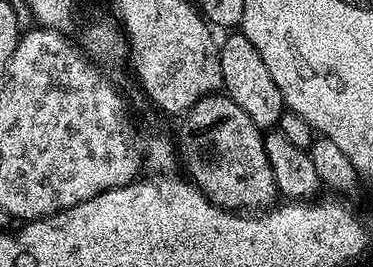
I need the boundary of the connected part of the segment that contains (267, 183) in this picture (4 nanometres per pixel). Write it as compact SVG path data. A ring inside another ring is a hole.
M226 94L207 96L179 117L175 147L178 160L184 163L187 179L191 180L211 204L229 212L256 214L277 203L278 193L274 170L266 158L265 133Z

